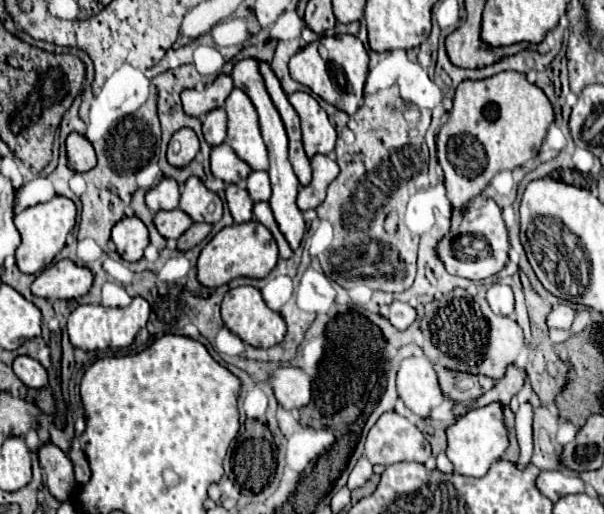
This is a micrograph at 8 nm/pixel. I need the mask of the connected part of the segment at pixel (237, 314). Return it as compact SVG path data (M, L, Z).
M242 285L236 289L230 289L222 299L222 319L224 325L236 333L242 341L250 343L252 347L272 347L278 345L284 339L286 333L286 321L280 313L274 313L262 299L260 291L250 285Z

